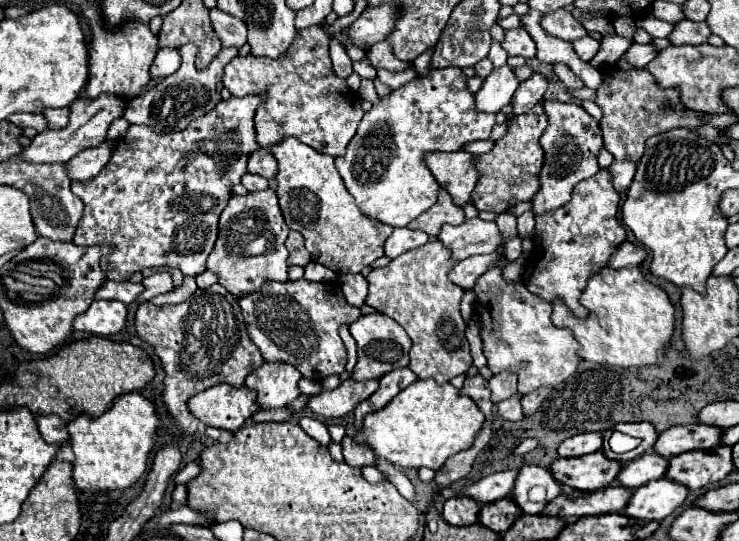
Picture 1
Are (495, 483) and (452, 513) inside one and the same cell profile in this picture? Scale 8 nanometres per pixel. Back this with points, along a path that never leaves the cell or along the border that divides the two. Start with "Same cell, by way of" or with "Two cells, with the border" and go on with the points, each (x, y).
Two cells, with the border (444, 501), (456, 497), (466, 497), (466, 499), (473, 499), (474, 503), (479, 503), (480, 505)

